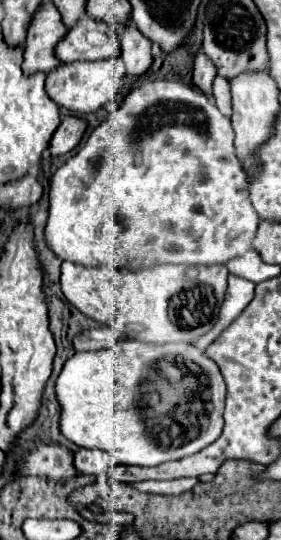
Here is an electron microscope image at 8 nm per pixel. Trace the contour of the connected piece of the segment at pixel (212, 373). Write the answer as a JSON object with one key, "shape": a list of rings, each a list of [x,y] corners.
{"shape":[[[122,340],[118,342],[114,348],[106,348],[106,350],[96,350],[96,352],[76,352],[72,358],[66,360],[58,382],[56,382],[56,394],[58,394],[58,402],[62,404],[62,418],[60,418],[60,430],[62,434],[72,440],[76,446],[80,448],[100,448],[106,450],[114,462],[120,464],[136,464],[136,466],[158,466],[160,462],[168,462],[168,460],[180,460],[184,456],[196,454],[202,448],[210,446],[220,434],[222,434],[222,426],[224,426],[224,398],[226,398],[226,384],[222,378],[222,372],[218,368],[218,364],[206,356],[204,350],[192,348],[192,344],[144,344],[138,340]]]}

